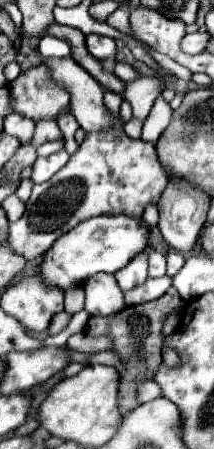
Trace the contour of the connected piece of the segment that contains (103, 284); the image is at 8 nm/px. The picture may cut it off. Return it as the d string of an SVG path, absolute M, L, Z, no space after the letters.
M98 274L84 282L86 304L90 316L110 316L126 307L124 295L114 274Z

